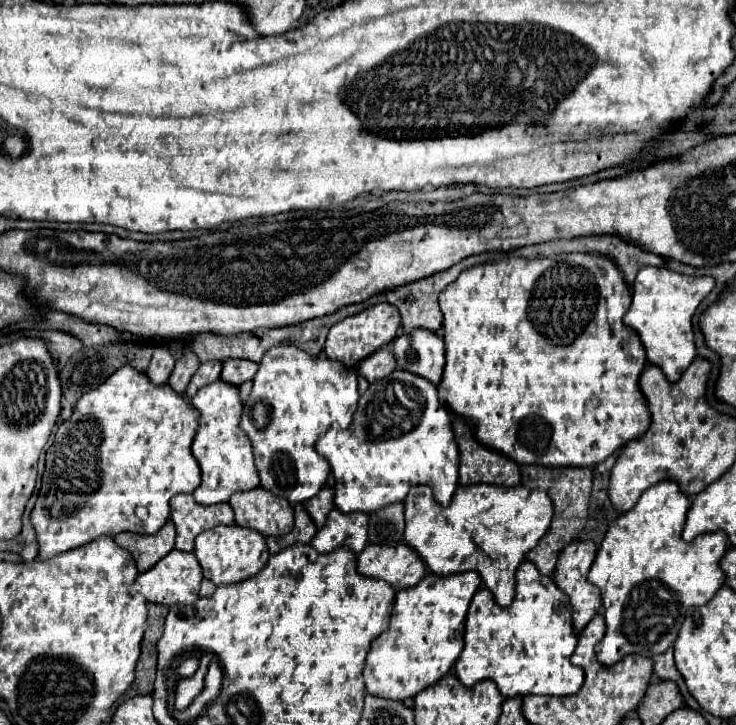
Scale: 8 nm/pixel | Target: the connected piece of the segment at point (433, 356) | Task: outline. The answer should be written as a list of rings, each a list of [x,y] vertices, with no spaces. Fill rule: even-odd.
[[[414,328],[414,332],[394,338],[390,348],[398,368],[424,376],[432,384],[440,382],[446,364],[446,348],[442,336],[430,332],[428,328]]]

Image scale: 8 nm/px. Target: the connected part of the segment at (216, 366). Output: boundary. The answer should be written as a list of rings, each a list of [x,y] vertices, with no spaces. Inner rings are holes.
[[[210,360],[210,362],[202,362],[198,372],[192,376],[188,388],[186,388],[186,396],[192,398],[196,396],[196,392],[206,386],[206,384],[212,384],[214,380],[220,378],[220,372],[222,372],[222,362],[220,360]]]

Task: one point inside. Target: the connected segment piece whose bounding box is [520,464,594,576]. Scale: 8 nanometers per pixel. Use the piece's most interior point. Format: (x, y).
(569, 488)

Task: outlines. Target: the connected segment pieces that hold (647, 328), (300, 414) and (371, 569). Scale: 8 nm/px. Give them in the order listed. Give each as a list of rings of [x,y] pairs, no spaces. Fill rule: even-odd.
[[[644,266],[634,280],[632,306],[624,316],[624,324],[638,332],[648,360],[658,364],[670,382],[676,382],[696,358],[692,316],[700,302],[712,292],[712,288],[712,276],[686,276],[656,266]]]
[[[282,344],[270,348],[260,360],[260,368],[254,376],[254,388],[250,398],[244,402],[240,428],[250,438],[254,446],[254,456],[260,472],[260,486],[272,492],[274,496],[286,498],[292,506],[302,504],[316,496],[326,484],[330,474],[330,464],[326,458],[314,452],[314,444],[326,434],[332,422],[340,422],[342,428],[348,428],[352,414],[358,406],[358,380],[356,372],[346,372],[342,364],[326,360],[326,356],[310,356],[292,344]]]
[[[368,544],[358,554],[358,572],[386,580],[394,590],[418,584],[426,574],[426,564],[408,544]]]

